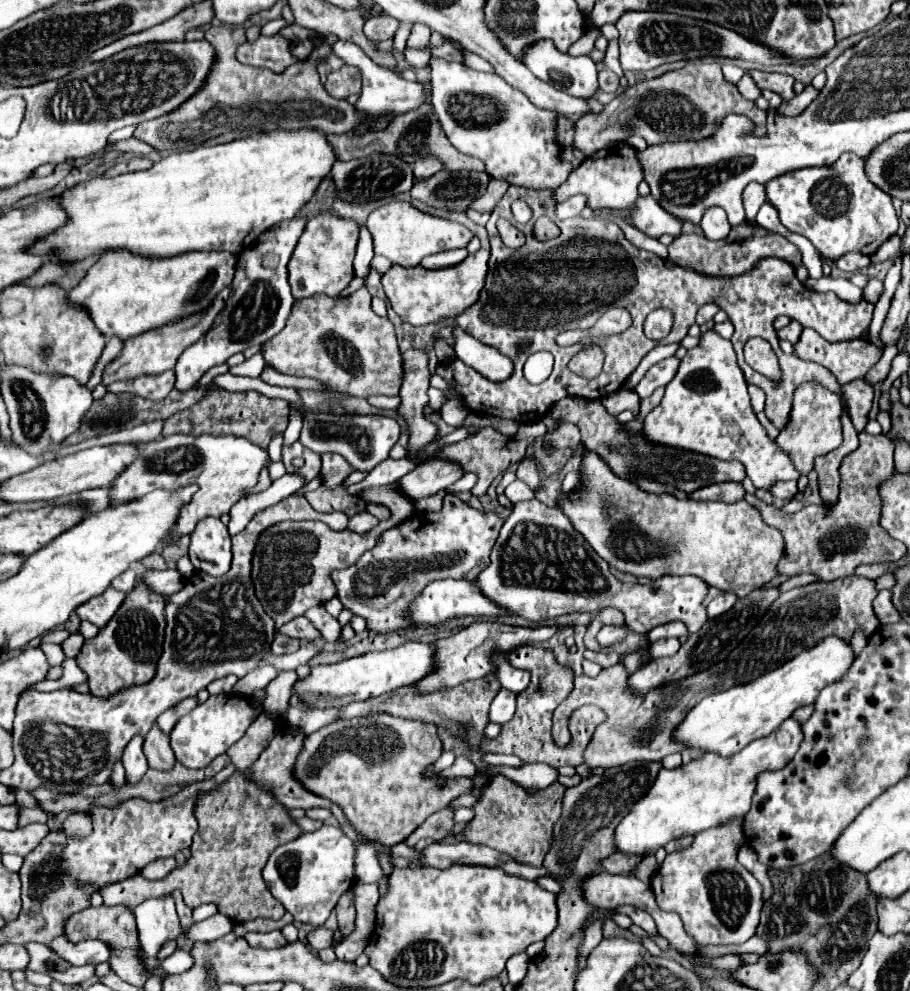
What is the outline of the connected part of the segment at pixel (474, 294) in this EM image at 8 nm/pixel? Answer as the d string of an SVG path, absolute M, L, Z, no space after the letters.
M478 250L476 254L468 254L468 258L456 266L440 268L440 270L428 270L424 266L404 268L404 266L392 266L384 276L384 292L392 304L392 310L412 326L424 326L424 324L436 324L444 318L458 316L472 304L476 304L480 290L484 288L484 280L488 274L488 250Z

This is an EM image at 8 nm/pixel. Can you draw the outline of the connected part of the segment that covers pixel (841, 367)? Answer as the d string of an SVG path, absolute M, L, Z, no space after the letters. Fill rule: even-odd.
M804 328L802 330L802 336L796 344L796 354L802 358L802 360L810 360L810 362L816 362L816 364L822 364L824 368L828 368L836 378L838 382L842 384L848 384L856 378L864 378L866 372L880 360L880 348L876 348L872 342L866 342L866 340L846 340L846 342L828 342L824 340L816 330L812 328Z

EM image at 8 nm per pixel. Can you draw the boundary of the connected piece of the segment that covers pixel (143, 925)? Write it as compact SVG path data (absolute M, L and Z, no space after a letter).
M172 894L144 900L134 908L134 914L140 944L146 956L156 956L156 952L168 938L178 938L182 932Z

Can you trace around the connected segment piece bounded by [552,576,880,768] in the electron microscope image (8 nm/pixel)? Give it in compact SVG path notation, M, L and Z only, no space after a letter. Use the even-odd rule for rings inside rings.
M846 576L832 582L816 582L806 588L792 588L790 592L780 594L780 598L762 616L760 624L752 628L752 632L744 638L744 642L740 642L738 648L734 648L726 660L710 666L704 672L698 672L696 676L688 676L688 680L678 680L676 684L664 684L664 688L654 688L644 698L636 698L628 692L630 672L624 672L624 666L620 662L610 668L604 668L596 678L578 676L574 680L572 694L554 712L554 728L552 728L554 742L558 746L566 746L570 740L568 720L572 712L580 706L594 704L606 714L606 720L598 724L584 752L584 760L588 766L612 768L626 764L630 760L650 762L650 760L662 760L672 752L682 752L680 744L672 740L672 728L676 728L676 724L684 720L684 714L688 714L690 708L694 708L704 696L728 690L734 684L756 680L756 676L762 676L764 672L778 668L780 664L784 664L804 648L818 644L826 636L840 636L844 640L850 640L856 628L864 628L868 636L874 634L874 630L880 626L872 608L876 596L878 592L874 588L874 582L858 576ZM798 598L808 600L802 612L804 614L802 620L798 620ZM774 610L786 612L782 616L782 622L778 622L776 626L774 626Z

